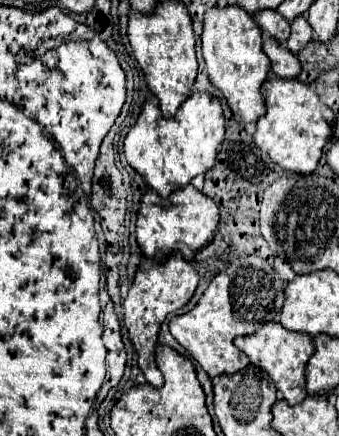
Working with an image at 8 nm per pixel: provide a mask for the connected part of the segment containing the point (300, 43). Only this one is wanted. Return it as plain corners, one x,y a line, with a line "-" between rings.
299,16
297,20
291,22
291,36
285,42
285,46
287,46
289,52
297,54
299,50
303,50
309,44
309,40
313,40
313,30
307,24
307,18
305,16

